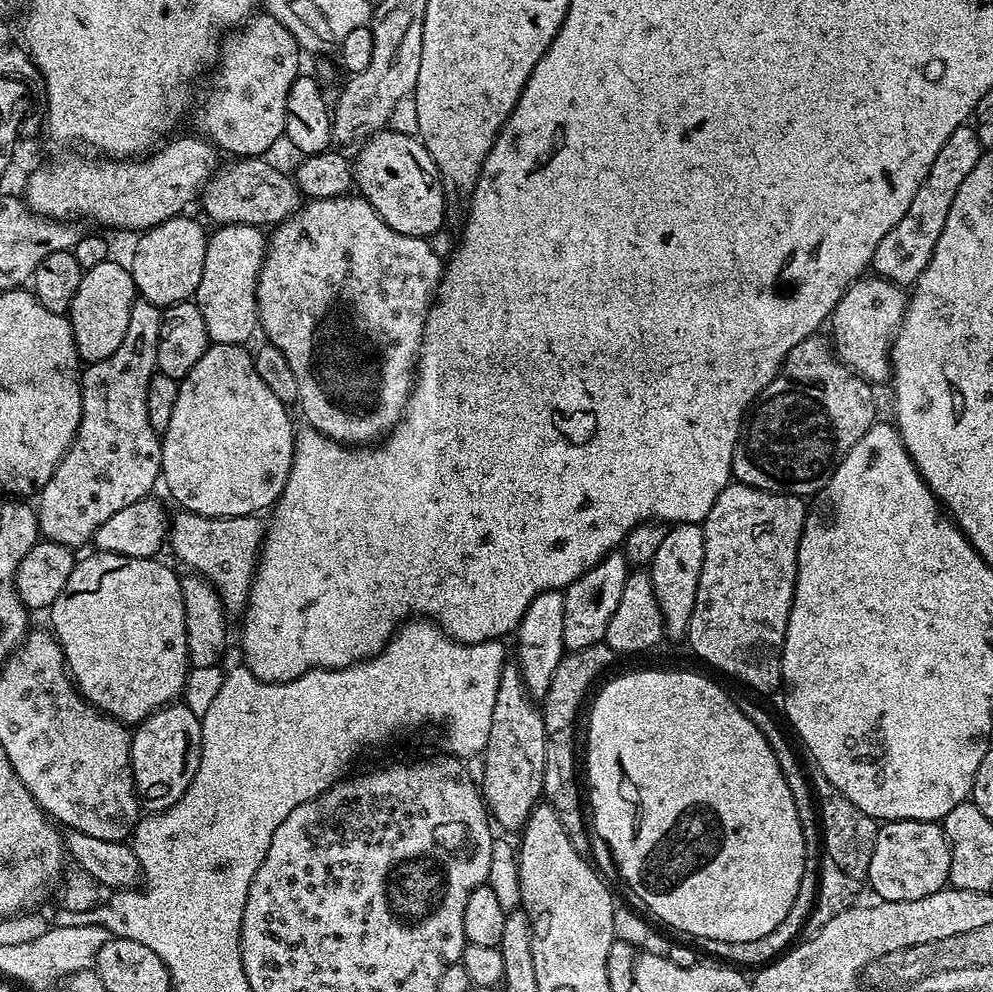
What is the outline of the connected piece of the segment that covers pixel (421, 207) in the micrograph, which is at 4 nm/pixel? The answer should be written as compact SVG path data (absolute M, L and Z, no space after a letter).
M385 127L369 136L359 148L360 153L354 156L354 184L359 195L398 234L432 238L444 224L446 201L438 166L434 166L434 158L430 158L424 143L416 136Z

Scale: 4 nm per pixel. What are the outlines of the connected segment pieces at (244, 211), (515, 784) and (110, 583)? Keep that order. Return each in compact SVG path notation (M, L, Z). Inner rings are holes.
M236 158L233 164L221 163L213 176L205 184L198 204L213 220L213 225L249 224L255 228L275 226L294 215L302 207L300 187L295 179L279 172L264 158Z
M505 663L498 682L498 698L494 698L494 718L490 718L490 738L482 753L484 773L478 776L478 787L491 819L504 828L523 829L536 805L541 803L544 791L544 763L546 762L546 726L544 713L537 701L528 695L524 679L515 663Z
M93 551L93 556L88 556L79 561L74 570L74 574L70 574L66 587L62 590L62 594L58 594L58 598L52 603L50 615L52 615L52 625L50 631L55 636L57 642L60 643L60 649L64 655L64 662L68 665L68 670L72 674L72 679L76 681L76 687L80 689L81 696L93 704L99 712L106 716L112 716L119 720L121 724L135 726L141 720L145 720L151 712L157 712L166 705L179 701L184 694L184 687L188 671L190 669L189 655L187 648L187 626L186 626L186 610L183 604L183 592L181 586L181 577L176 576L176 572L172 568L167 568L160 561L160 558L147 556L146 558L130 558L122 554L114 554L113 552Z

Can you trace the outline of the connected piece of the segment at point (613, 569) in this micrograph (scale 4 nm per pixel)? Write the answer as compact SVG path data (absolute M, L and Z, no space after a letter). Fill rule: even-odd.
M617 550L586 570L582 578L568 585L564 592L566 618L562 618L562 638L568 652L577 652L603 641L606 626L610 626L610 618L614 618L614 609L622 598L622 589L626 586L629 571L630 565L623 551Z

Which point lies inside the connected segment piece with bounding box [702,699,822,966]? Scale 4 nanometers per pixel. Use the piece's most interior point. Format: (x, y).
(763, 950)

